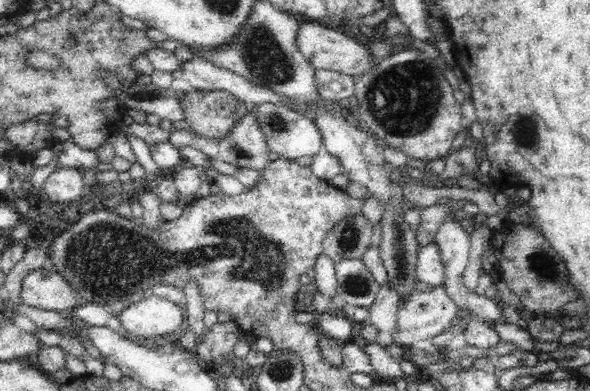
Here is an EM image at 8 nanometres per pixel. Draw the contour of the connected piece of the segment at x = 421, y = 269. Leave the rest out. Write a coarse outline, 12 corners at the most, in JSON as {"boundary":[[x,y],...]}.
{"boundary":[[420,246],[416,278],[432,287],[441,286],[445,268],[439,246]]}

